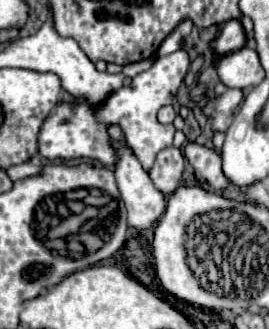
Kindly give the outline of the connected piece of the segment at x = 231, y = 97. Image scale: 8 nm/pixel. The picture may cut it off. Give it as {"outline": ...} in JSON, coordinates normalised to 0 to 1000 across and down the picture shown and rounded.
{"outline":[[[855,271],[810,307],[751,313],[751,337],[788,356],[796,398],[840,398],[848,392],[848,380],[862,374],[870,331],[900,313],[900,295],[907,289],[892,271]]]}

